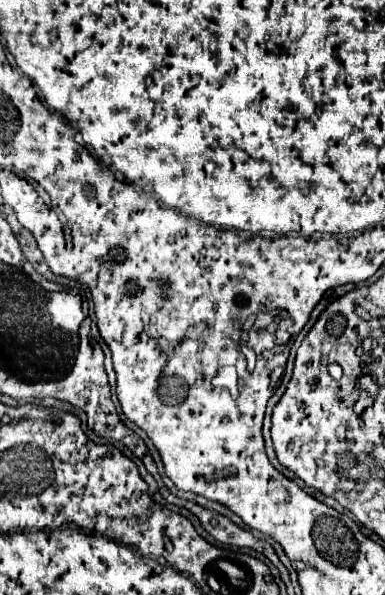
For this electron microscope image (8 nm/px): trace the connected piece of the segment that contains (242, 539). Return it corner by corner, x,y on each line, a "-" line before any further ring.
190,501
190,505
188,505
188,509
200,519
202,527
204,527
208,533
212,533
212,537
214,537
216,541
226,543
226,545
238,545
238,547
256,547
256,549
262,547
262,549
264,549
264,555
278,567
278,571
288,571
288,569
282,565
282,561
278,559
278,555
274,553
274,549
272,549
266,541
256,539
252,533
240,529
238,525
234,525
234,523
228,521
226,517
216,515
216,513
212,513
212,511
208,511
208,509
202,509
200,505
196,505
196,503
192,503
192,501

